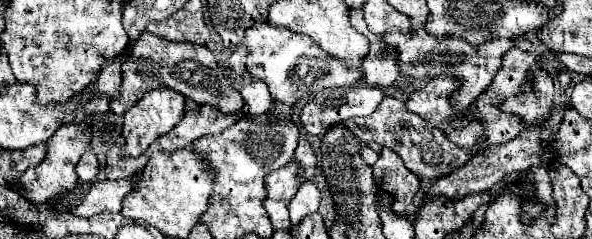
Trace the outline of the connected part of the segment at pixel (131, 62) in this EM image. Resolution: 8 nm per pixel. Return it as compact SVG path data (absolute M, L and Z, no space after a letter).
M143 32L143 36L139 36L135 42L131 42L125 48L123 56L125 58L121 64L121 72L123 72L121 90L119 90L117 100L111 100L111 110L115 114L125 114L131 108L131 104L135 104L135 100L139 100L145 92L155 90L155 88L171 88L183 94L185 98L191 98L197 104L203 100L211 104L219 104L219 108L223 108L225 112L235 112L239 104L245 106L245 100L241 98L241 94L233 90L227 78L221 74L221 68L215 62L213 52L205 46L177 44L157 34Z

